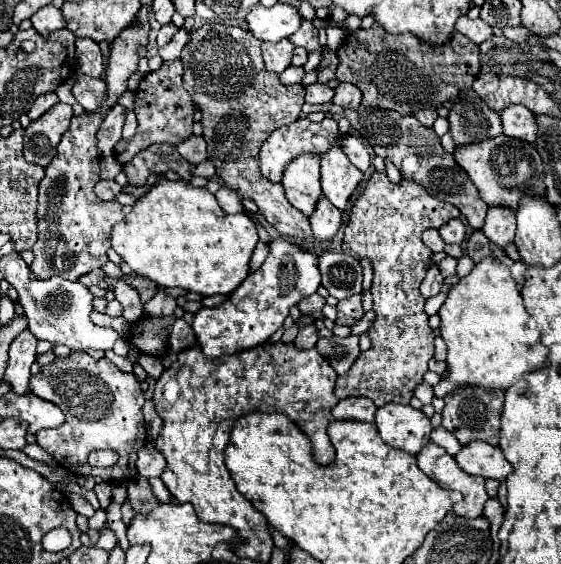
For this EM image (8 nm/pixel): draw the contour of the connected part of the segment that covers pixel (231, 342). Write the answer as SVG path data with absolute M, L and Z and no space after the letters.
M275 238L271 244L269 256L263 262L263 266L245 278L245 282L227 296L227 300L213 308L201 308L193 318L193 330L197 336L197 342L207 358L217 358L225 354L237 354L241 350L249 350L253 346L259 346L261 342L267 342L281 326L283 320L289 316L289 310L301 302L301 298L307 298L309 294L315 294L321 282L321 274L317 268L317 256L313 252L301 250L299 246L287 242L285 238Z

